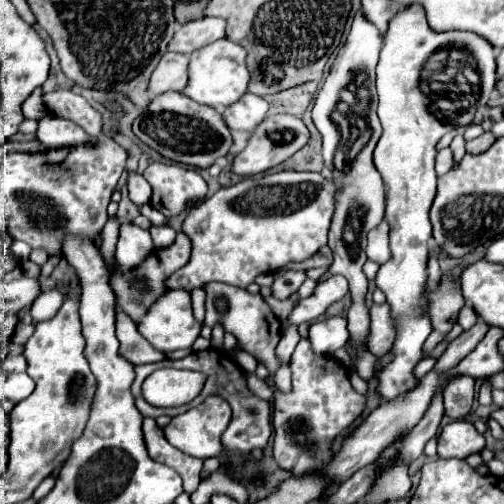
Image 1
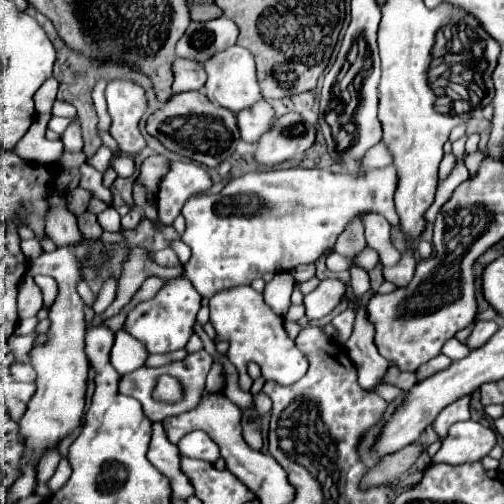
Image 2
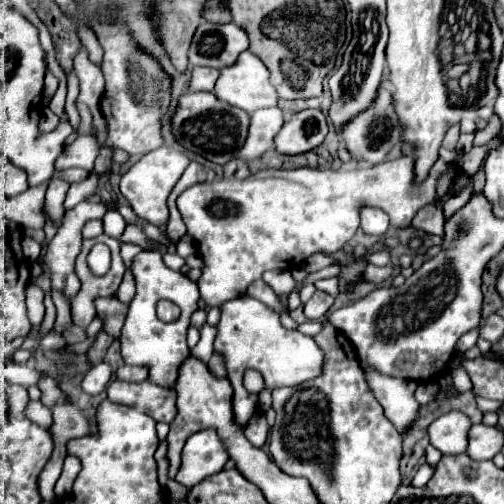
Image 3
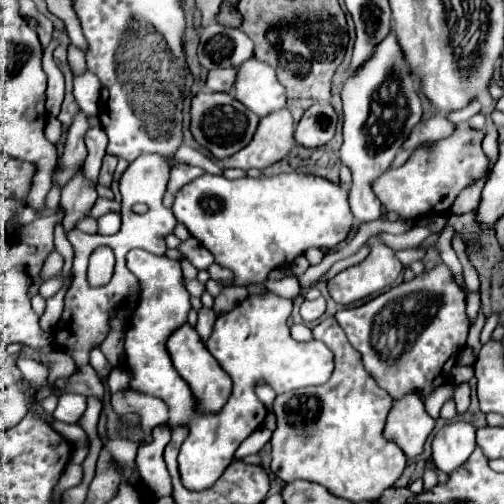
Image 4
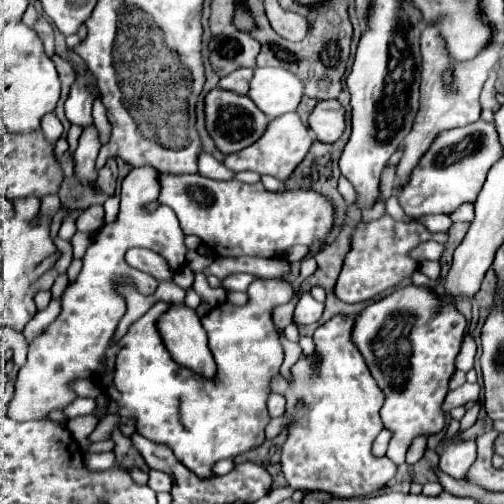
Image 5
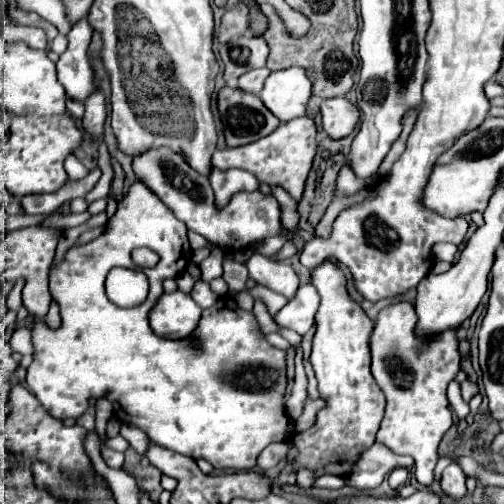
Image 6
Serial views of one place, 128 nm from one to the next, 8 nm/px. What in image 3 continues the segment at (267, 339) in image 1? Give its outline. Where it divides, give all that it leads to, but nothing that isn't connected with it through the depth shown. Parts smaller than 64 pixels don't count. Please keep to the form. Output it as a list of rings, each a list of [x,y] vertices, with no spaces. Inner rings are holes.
[[[238,296],[234,300],[224,302],[220,310],[222,316],[218,322],[214,350],[224,358],[228,380],[232,384],[234,393],[232,410],[236,422],[242,427],[246,426],[251,416],[258,410],[258,396],[250,394],[242,386],[242,378],[248,368],[258,370],[268,388],[296,386],[302,384],[304,380],[312,380],[314,376],[320,376],[324,366],[324,352],[320,352],[320,346],[314,342],[314,338],[304,336],[302,332],[286,330],[280,324],[280,316],[260,300],[252,296]],[[266,336],[268,336],[268,344],[266,344]]]

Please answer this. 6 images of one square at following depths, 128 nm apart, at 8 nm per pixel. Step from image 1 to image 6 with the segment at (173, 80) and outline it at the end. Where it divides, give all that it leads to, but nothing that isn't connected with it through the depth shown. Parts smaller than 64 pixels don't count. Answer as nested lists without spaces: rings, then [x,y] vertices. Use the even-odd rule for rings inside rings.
[[[258,68],[254,72],[246,72],[244,76],[240,76],[238,80],[238,88],[242,88],[244,92],[252,92],[258,94],[264,88],[264,80],[270,76],[268,68]]]

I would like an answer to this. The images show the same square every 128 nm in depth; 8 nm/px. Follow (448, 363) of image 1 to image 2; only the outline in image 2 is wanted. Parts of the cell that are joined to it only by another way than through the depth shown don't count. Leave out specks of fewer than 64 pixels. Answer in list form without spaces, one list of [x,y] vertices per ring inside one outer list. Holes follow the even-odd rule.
[[[478,320],[476,324],[474,324],[474,330],[472,330],[472,334],[470,334],[470,338],[468,338],[468,348],[480,348],[482,344],[486,344],[488,340],[490,340],[490,336],[498,330],[500,326],[494,322],[494,320]]]

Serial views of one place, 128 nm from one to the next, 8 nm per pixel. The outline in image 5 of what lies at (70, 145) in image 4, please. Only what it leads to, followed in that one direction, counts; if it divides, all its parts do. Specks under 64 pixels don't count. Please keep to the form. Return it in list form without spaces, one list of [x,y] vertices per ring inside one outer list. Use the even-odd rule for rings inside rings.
[[[74,82],[70,86],[70,94],[68,94],[68,100],[66,100],[66,116],[72,124],[78,124],[78,126],[88,126],[92,124],[92,104],[94,104],[94,96],[78,82]]]

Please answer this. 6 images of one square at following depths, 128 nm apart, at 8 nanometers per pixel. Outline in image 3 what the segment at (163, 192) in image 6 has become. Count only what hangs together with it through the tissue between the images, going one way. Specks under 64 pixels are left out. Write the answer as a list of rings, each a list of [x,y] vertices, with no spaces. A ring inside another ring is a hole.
[[[400,156],[396,160],[382,162],[378,166],[364,166],[354,170],[318,170],[318,168],[296,168],[296,170],[264,170],[262,176],[248,176],[244,180],[214,180],[196,184],[184,190],[176,204],[188,226],[188,234],[194,238],[198,254],[204,258],[206,268],[198,280],[200,296],[208,306],[220,306],[236,296],[242,296],[250,282],[262,278],[262,274],[274,266],[294,268],[300,266],[310,254],[324,252],[334,254],[338,252],[360,226],[358,214],[364,204],[376,206],[390,216],[390,224],[394,228],[410,226],[414,214],[432,204],[436,200],[436,186],[438,178],[448,172],[452,164],[438,158],[434,168],[426,176],[422,184],[416,182],[414,176],[414,158]]]

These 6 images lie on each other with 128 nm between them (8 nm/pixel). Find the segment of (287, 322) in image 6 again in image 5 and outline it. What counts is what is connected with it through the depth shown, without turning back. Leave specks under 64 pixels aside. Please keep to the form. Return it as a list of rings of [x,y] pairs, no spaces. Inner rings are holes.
[[[302,292],[298,304],[294,308],[294,322],[296,324],[314,324],[320,320],[324,310],[322,302],[316,302],[310,292]]]

